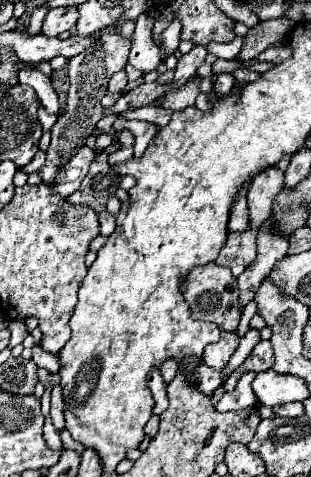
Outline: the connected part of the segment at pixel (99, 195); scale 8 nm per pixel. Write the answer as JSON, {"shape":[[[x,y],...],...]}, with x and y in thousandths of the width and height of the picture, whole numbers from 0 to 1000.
{"shape":[[[312,321],[260,392],[215,421],[228,430],[299,434],[299,442],[325,447],[344,434],[344,417],[370,409],[370,400],[383,396],[383,384],[389,384],[383,371],[389,367],[376,358],[357,358],[344,321]]]}

